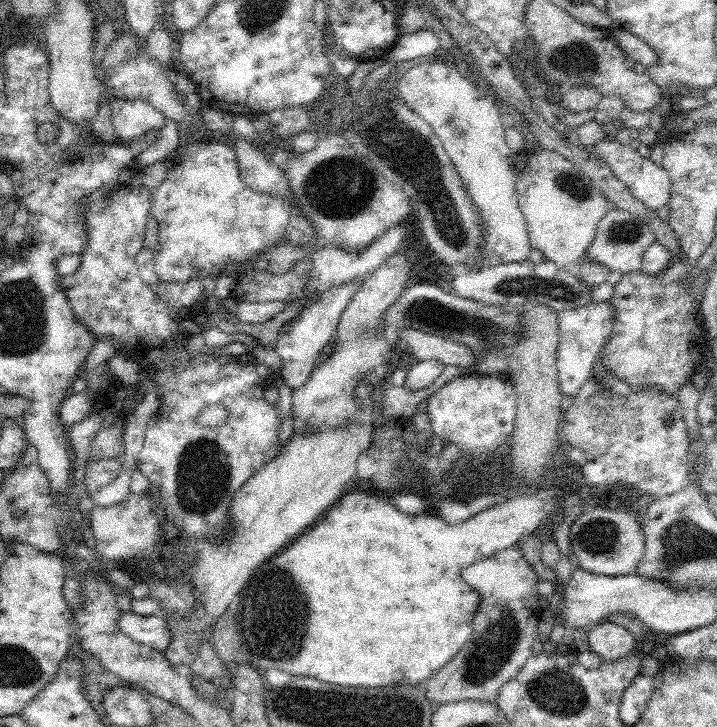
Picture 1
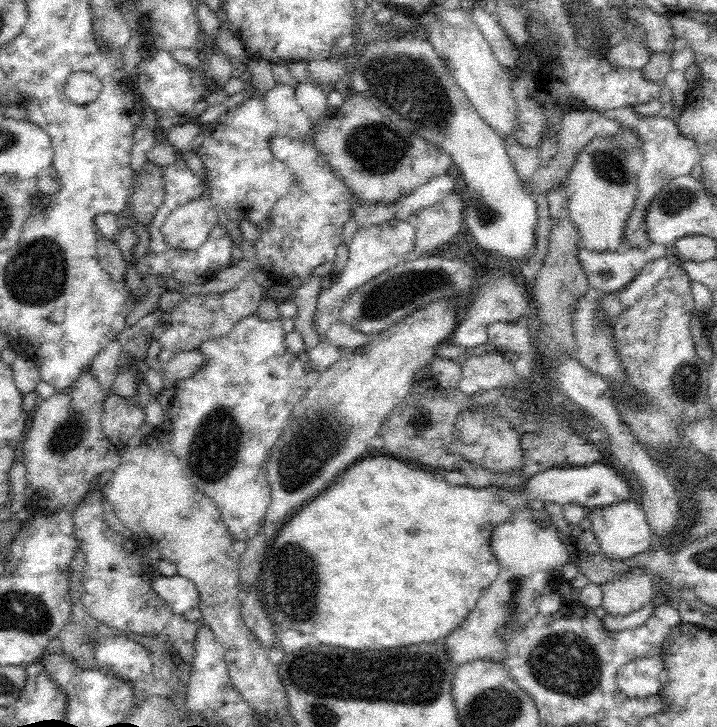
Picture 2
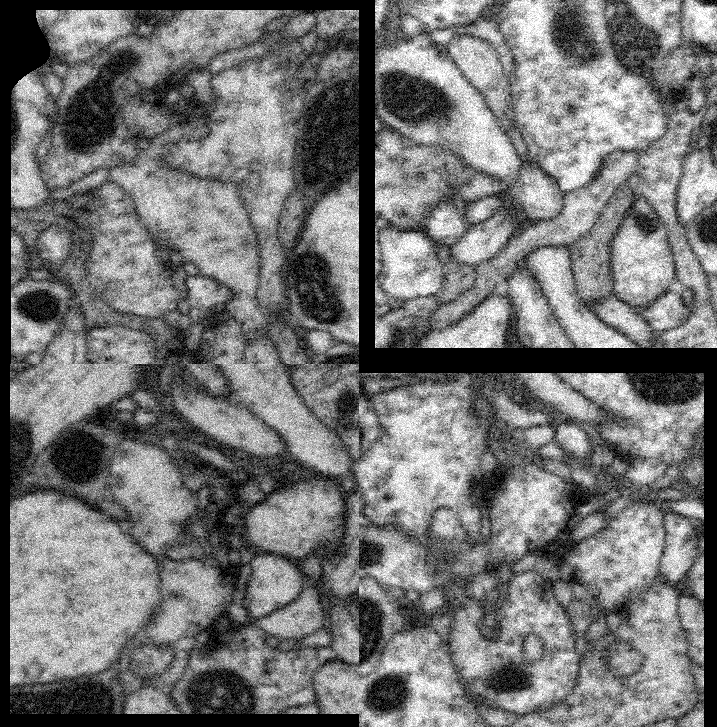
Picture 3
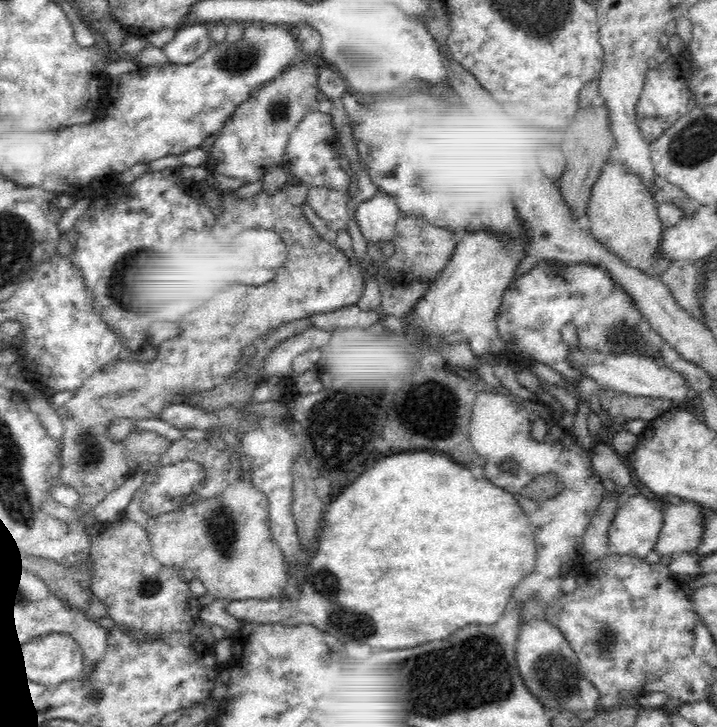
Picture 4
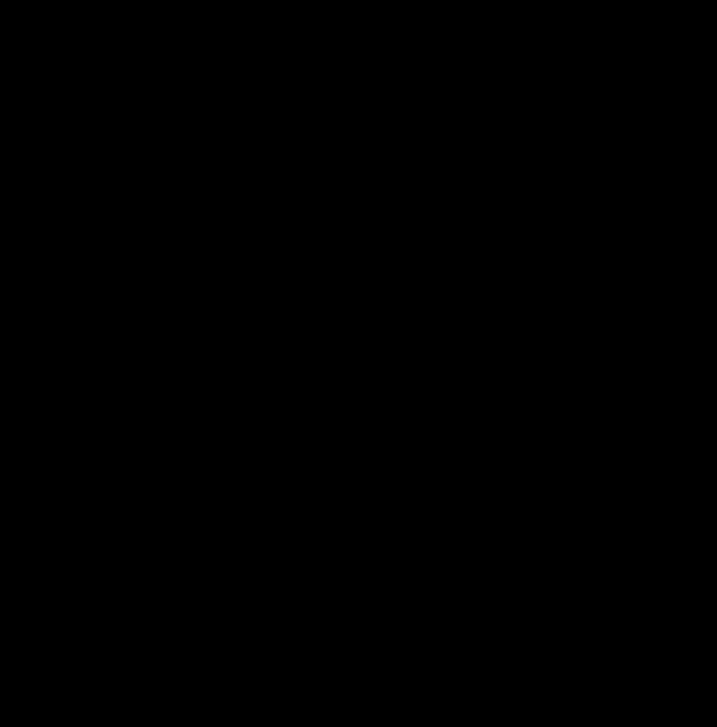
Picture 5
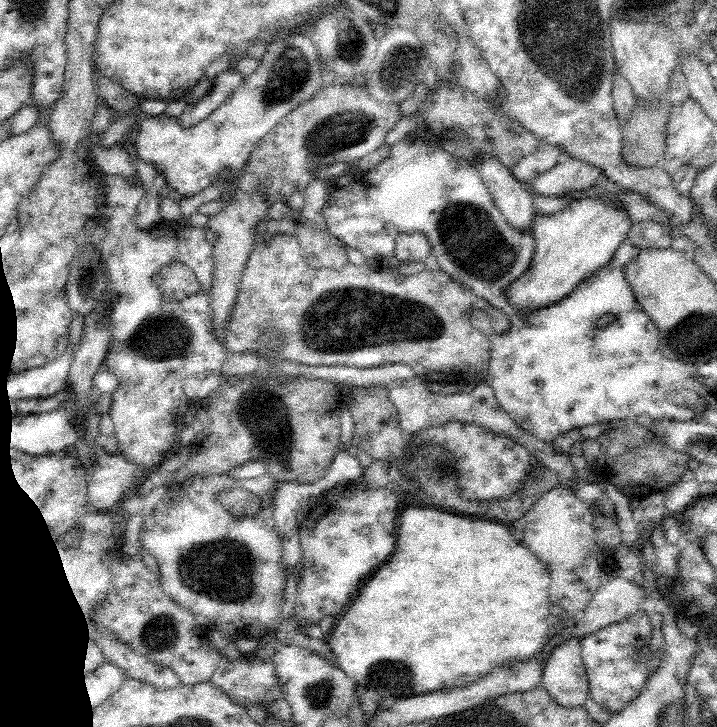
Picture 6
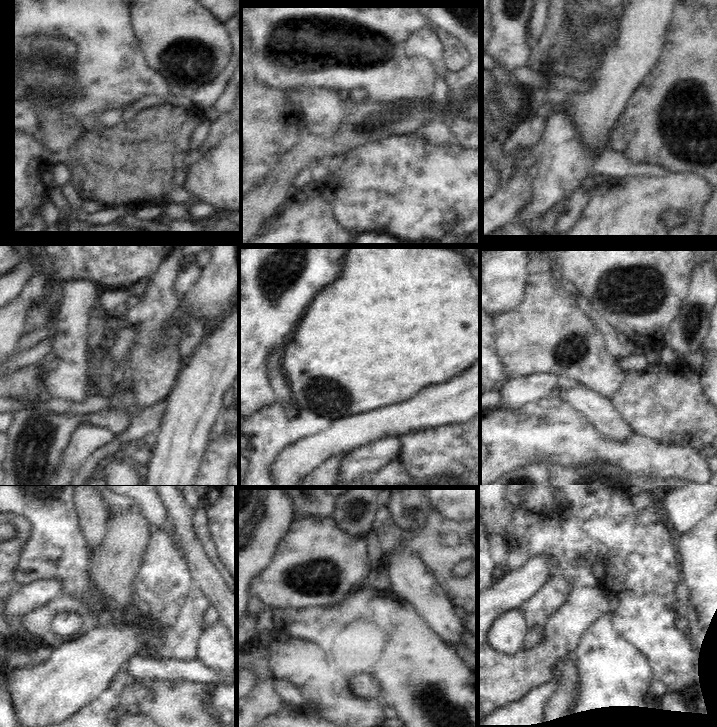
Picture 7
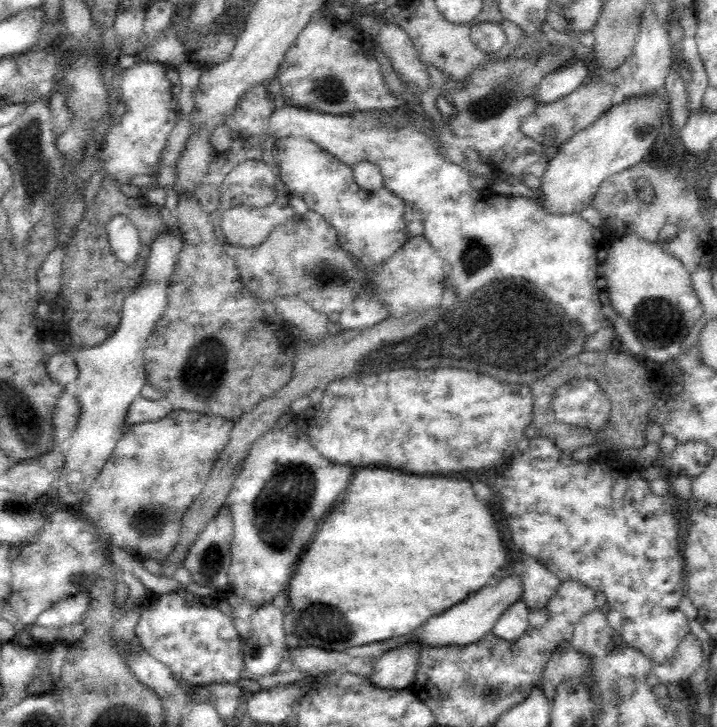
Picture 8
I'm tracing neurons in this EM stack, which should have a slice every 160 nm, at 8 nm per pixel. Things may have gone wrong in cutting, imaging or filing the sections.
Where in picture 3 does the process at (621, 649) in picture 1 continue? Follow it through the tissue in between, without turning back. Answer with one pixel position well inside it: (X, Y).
(307, 616)

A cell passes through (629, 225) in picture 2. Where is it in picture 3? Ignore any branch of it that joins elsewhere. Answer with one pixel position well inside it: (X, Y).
(703, 184)

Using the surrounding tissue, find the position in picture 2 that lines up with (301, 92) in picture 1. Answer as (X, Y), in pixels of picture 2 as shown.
(335, 58)

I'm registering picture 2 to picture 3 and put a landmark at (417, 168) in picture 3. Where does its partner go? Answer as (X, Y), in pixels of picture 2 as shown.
(390, 129)

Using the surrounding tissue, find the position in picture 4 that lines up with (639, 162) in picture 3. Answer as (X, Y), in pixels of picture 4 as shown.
(597, 105)

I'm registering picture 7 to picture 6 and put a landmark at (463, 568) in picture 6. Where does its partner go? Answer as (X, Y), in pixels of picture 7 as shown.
(403, 298)

